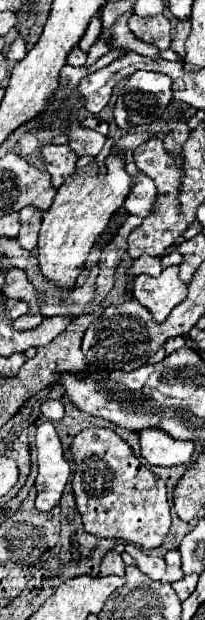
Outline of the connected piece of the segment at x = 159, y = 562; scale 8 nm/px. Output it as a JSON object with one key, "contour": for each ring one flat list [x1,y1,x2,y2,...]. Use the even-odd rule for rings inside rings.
{"contour":[[125,545,125,551,135,559,135,565,151,575,151,579,161,579,165,575,165,559,163,557,151,557,151,555,145,555,143,551,139,551,135,545]]}

